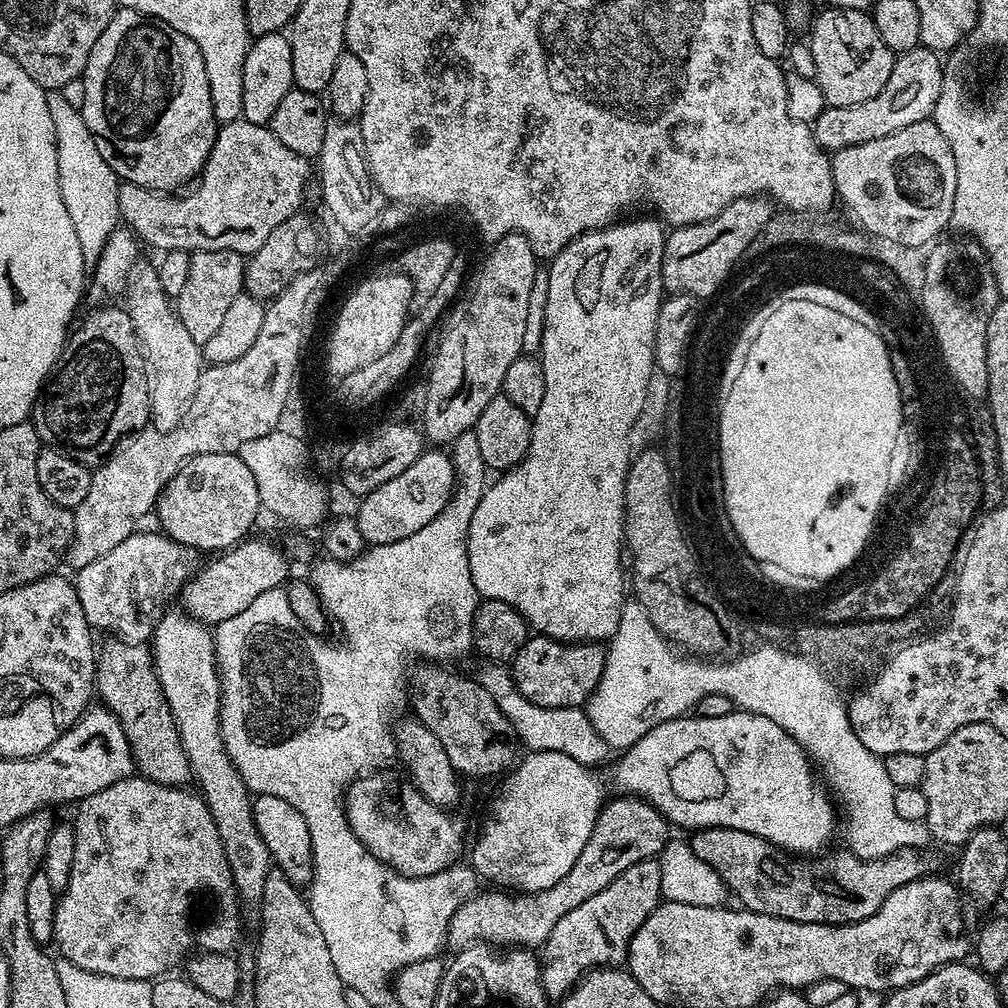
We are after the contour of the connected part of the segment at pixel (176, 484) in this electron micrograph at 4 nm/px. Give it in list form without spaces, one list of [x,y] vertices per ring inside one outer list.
[[[227,452],[226,454],[198,454],[197,456],[189,456],[183,461],[181,468],[177,467],[172,473],[172,477],[168,479],[167,486],[161,490],[160,497],[156,500],[154,516],[160,519],[159,527],[165,536],[170,537],[174,542],[184,544],[187,548],[195,548],[199,553],[212,552],[208,554],[219,554],[227,549],[235,548],[241,540],[249,535],[248,532],[252,528],[252,523],[256,520],[256,515],[261,515],[262,505],[258,498],[258,485],[254,483],[254,474],[250,474],[250,469],[246,467],[246,462],[242,462],[242,458],[235,452]]]

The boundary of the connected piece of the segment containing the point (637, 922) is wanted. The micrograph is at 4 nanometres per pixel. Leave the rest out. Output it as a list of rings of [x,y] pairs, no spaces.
[[[657,859],[632,863],[614,882],[610,882],[610,886],[606,886],[605,889],[598,891],[593,897],[570,910],[554,926],[548,935],[547,942],[542,946],[540,958],[544,993],[549,999],[564,998],[587,972],[608,965],[618,966],[627,959],[628,941],[661,901],[661,880],[661,863]]]

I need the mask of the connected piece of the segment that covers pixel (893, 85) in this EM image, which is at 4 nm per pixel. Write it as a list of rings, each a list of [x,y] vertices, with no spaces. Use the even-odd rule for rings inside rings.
[[[923,46],[899,53],[894,70],[890,70],[890,78],[886,78],[886,86],[882,86],[874,98],[866,98],[866,102],[854,106],[825,107],[814,125],[817,142],[821,148],[834,153],[846,146],[858,146],[858,142],[886,138],[886,134],[894,134],[894,130],[902,130],[902,126],[929,119],[942,90],[944,69],[941,53]]]

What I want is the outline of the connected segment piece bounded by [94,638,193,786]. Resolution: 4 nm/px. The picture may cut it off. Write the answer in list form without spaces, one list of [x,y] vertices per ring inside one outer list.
[[[119,638],[109,641],[105,648],[99,649],[96,658],[94,692],[99,699],[100,696],[104,699],[101,700],[103,707],[109,708],[118,718],[130,742],[132,757],[136,759],[136,772],[145,780],[159,784],[187,785],[187,780],[193,779],[192,768],[164,697],[151,651],[144,644],[132,644]]]

